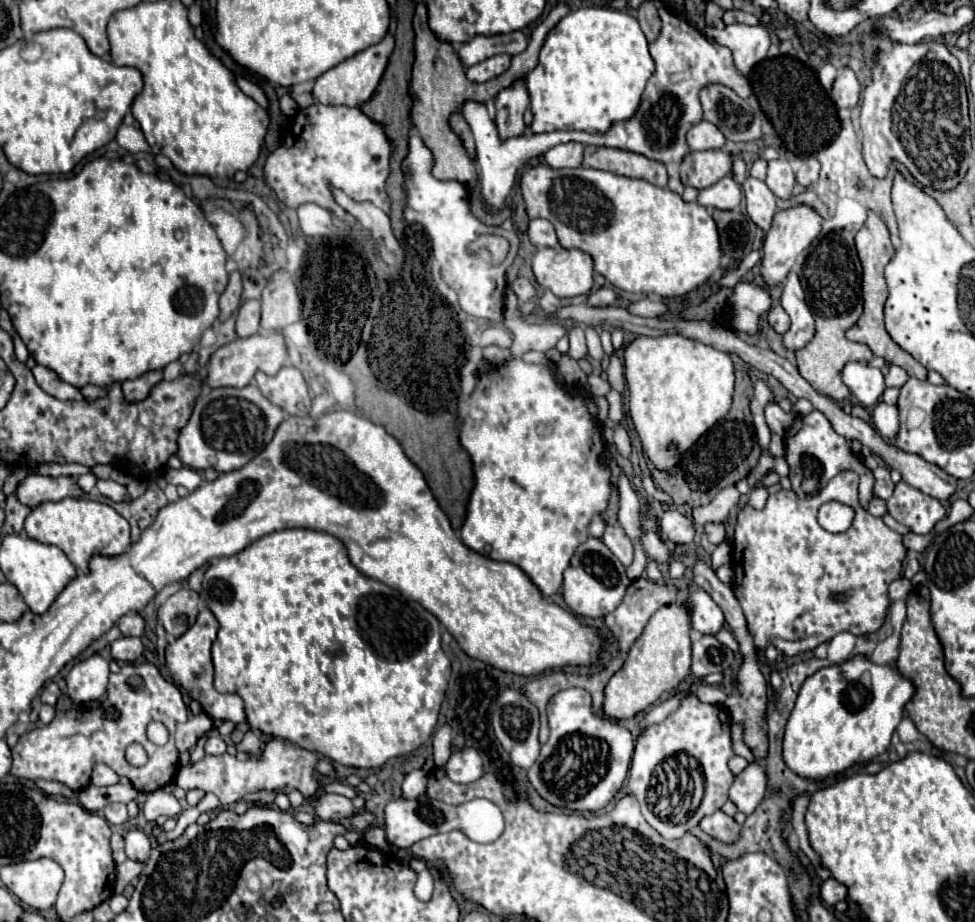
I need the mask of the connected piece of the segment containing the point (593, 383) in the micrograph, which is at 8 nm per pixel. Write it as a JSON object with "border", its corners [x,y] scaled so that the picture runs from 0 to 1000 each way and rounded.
{"border":[[[605,408],[605,410],[603,410],[603,423],[605,423],[607,427],[611,427],[611,430],[622,430],[622,427],[628,423],[628,419],[626,419],[626,414],[619,412],[619,410]]]}

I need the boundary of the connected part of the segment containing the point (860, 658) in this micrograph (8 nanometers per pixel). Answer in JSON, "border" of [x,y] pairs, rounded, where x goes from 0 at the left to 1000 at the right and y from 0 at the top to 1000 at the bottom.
{"border":[[[880,709],[864,720],[841,725],[835,733],[829,733],[821,746],[816,766],[810,774],[804,796],[804,826],[821,842],[843,846],[851,839],[859,839],[878,826],[890,826],[896,820],[909,816],[913,800],[927,777],[927,766],[937,755],[939,746],[933,735],[921,729],[915,720],[896,720],[886,709]]]}

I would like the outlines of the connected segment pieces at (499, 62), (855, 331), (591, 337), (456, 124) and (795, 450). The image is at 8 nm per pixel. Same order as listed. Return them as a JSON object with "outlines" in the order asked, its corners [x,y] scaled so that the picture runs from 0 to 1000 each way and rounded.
{"outlines":[[[[511,59],[511,61],[505,61],[505,63],[492,67],[492,69],[482,72],[478,76],[478,82],[482,89],[501,89],[503,85],[513,82],[521,74],[523,74],[523,61]]],[[[896,230],[890,232],[890,239],[886,243],[886,247],[878,254],[878,269],[880,269],[880,278],[882,278],[882,284],[884,284],[884,291],[886,291],[886,297],[884,297],[884,319],[886,319],[886,338],[882,343],[882,347],[870,356],[868,360],[868,367],[870,369],[876,369],[876,371],[884,371],[888,373],[896,386],[903,386],[907,388],[909,393],[913,395],[919,395],[923,399],[927,399],[933,408],[939,408],[944,412],[950,412],[952,410],[952,401],[939,393],[929,380],[925,380],[909,360],[907,356],[907,328],[911,323],[911,315],[909,315],[909,304],[907,304],[907,291],[909,286],[913,284],[915,275],[917,275],[917,267],[913,262],[913,252],[909,247],[909,243],[905,241],[905,236]]],[[[601,356],[599,360],[601,360],[601,369],[603,369],[603,384],[605,384],[605,388],[615,393],[619,388],[619,380],[615,375],[615,364],[611,362],[609,356]]],[[[466,121],[464,124],[464,128],[462,128],[462,132],[464,132],[464,139],[470,143],[470,145],[474,145],[476,148],[476,156],[480,158],[480,165],[484,167],[484,169],[488,169],[488,163],[486,163],[486,150],[484,150],[484,143],[482,143],[482,139],[480,139],[480,134],[478,134],[478,130],[472,126],[472,121]]],[[[833,445],[831,449],[827,451],[816,451],[814,453],[814,460],[806,466],[806,473],[804,473],[804,484],[806,484],[806,501],[810,505],[810,523],[812,523],[812,529],[818,538],[833,538],[837,536],[839,531],[843,531],[859,512],[864,510],[876,510],[880,516],[882,516],[881,523],[881,546],[890,551],[890,544],[892,540],[896,538],[894,536],[894,527],[896,527],[896,516],[894,512],[874,492],[872,488],[872,482],[874,477],[862,473],[855,469],[851,456],[847,456],[847,451],[839,445]]]]}

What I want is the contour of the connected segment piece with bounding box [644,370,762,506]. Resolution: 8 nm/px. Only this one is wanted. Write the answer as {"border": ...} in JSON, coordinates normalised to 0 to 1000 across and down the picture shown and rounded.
{"border":[[[755,401],[755,425],[753,425],[753,438],[749,447],[741,456],[736,456],[732,464],[728,464],[722,473],[718,473],[712,486],[708,486],[708,490],[704,490],[704,495],[689,510],[671,508],[667,497],[661,492],[671,523],[675,525],[677,531],[689,538],[693,547],[708,547],[708,549],[726,547],[738,531],[753,527],[757,521],[767,516],[767,512],[775,505],[782,488],[767,445],[771,427],[773,427],[773,419],[767,403]]]}

